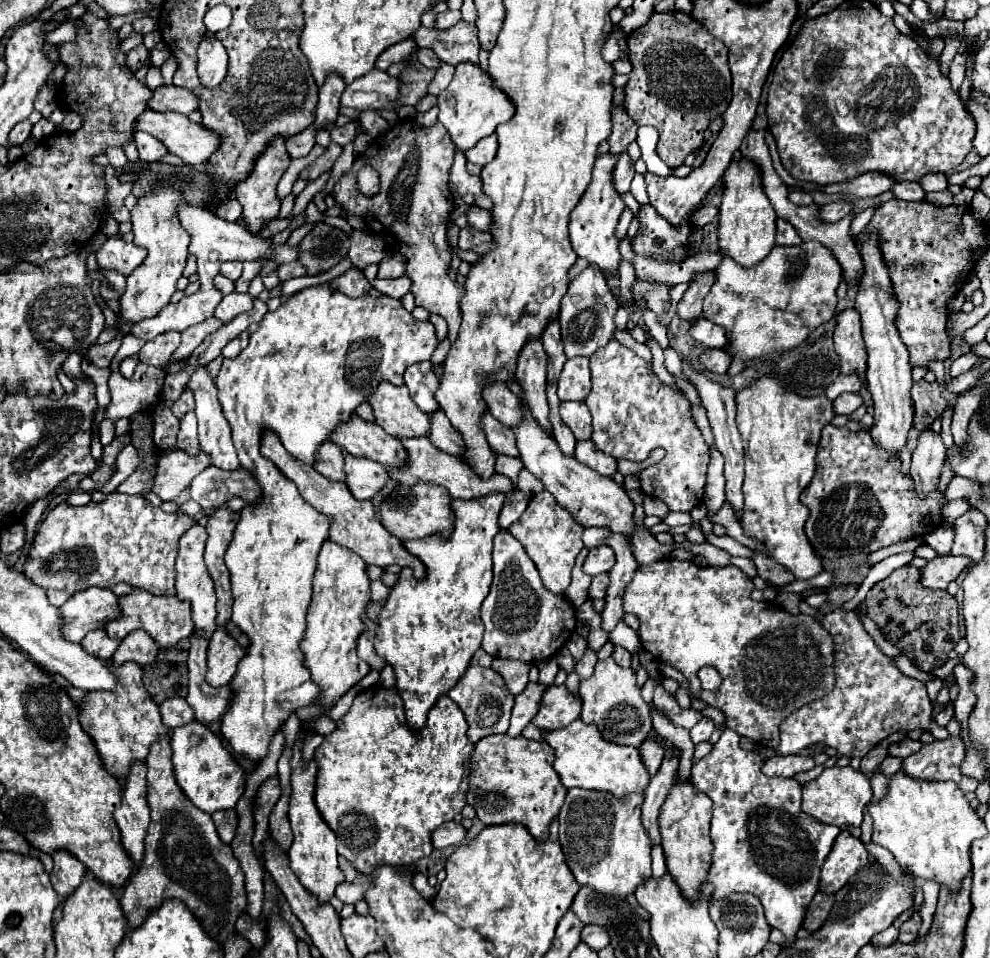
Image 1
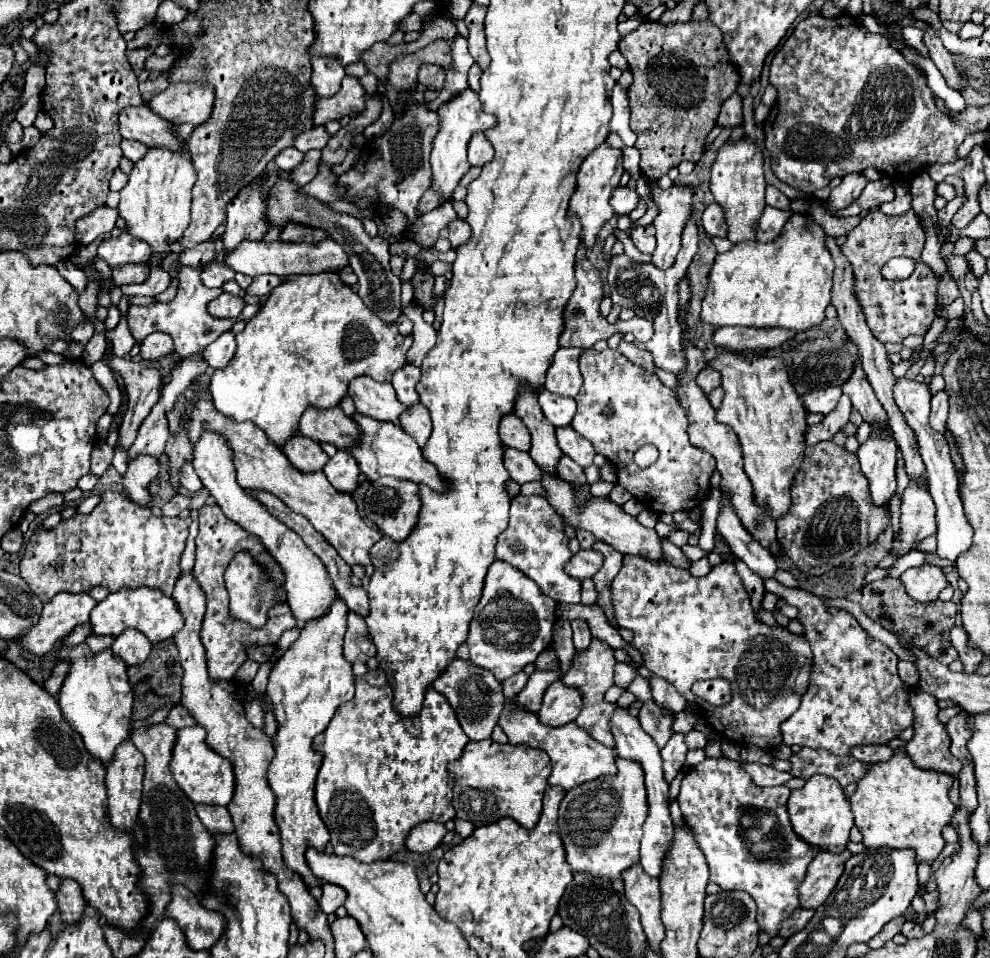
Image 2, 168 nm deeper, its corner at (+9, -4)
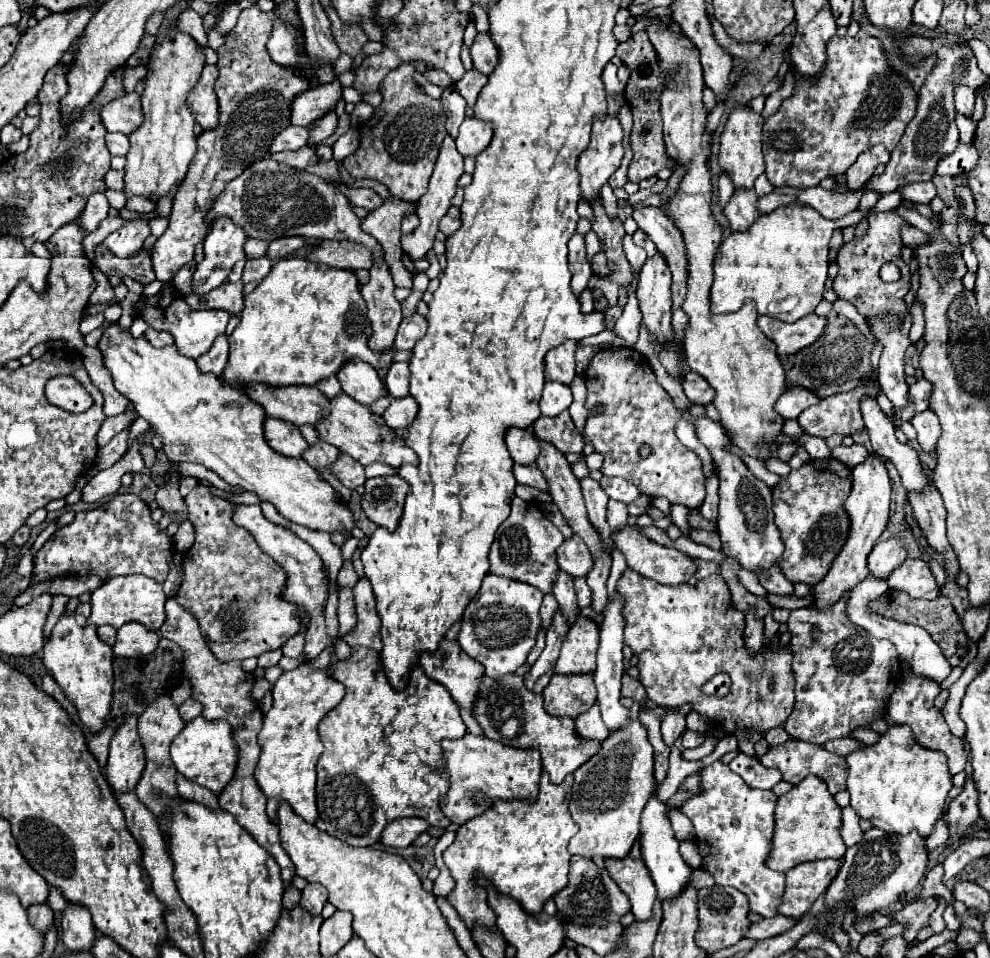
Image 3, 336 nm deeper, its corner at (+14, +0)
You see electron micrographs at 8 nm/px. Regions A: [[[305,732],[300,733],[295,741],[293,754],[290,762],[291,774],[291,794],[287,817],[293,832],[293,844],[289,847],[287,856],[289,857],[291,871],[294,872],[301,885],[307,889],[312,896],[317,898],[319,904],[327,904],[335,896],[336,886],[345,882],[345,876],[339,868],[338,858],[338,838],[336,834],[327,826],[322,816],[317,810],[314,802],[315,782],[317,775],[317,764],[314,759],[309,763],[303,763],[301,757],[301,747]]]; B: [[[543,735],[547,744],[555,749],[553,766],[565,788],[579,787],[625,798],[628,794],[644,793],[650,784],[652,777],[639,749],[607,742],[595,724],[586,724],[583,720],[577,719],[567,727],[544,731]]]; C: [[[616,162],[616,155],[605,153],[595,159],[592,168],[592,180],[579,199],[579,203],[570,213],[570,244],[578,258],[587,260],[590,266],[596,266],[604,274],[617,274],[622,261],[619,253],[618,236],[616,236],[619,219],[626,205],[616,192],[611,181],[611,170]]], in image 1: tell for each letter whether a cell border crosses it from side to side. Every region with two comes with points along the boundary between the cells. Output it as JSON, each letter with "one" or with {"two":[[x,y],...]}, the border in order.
{"A":"one","B":"one","C":"one"}

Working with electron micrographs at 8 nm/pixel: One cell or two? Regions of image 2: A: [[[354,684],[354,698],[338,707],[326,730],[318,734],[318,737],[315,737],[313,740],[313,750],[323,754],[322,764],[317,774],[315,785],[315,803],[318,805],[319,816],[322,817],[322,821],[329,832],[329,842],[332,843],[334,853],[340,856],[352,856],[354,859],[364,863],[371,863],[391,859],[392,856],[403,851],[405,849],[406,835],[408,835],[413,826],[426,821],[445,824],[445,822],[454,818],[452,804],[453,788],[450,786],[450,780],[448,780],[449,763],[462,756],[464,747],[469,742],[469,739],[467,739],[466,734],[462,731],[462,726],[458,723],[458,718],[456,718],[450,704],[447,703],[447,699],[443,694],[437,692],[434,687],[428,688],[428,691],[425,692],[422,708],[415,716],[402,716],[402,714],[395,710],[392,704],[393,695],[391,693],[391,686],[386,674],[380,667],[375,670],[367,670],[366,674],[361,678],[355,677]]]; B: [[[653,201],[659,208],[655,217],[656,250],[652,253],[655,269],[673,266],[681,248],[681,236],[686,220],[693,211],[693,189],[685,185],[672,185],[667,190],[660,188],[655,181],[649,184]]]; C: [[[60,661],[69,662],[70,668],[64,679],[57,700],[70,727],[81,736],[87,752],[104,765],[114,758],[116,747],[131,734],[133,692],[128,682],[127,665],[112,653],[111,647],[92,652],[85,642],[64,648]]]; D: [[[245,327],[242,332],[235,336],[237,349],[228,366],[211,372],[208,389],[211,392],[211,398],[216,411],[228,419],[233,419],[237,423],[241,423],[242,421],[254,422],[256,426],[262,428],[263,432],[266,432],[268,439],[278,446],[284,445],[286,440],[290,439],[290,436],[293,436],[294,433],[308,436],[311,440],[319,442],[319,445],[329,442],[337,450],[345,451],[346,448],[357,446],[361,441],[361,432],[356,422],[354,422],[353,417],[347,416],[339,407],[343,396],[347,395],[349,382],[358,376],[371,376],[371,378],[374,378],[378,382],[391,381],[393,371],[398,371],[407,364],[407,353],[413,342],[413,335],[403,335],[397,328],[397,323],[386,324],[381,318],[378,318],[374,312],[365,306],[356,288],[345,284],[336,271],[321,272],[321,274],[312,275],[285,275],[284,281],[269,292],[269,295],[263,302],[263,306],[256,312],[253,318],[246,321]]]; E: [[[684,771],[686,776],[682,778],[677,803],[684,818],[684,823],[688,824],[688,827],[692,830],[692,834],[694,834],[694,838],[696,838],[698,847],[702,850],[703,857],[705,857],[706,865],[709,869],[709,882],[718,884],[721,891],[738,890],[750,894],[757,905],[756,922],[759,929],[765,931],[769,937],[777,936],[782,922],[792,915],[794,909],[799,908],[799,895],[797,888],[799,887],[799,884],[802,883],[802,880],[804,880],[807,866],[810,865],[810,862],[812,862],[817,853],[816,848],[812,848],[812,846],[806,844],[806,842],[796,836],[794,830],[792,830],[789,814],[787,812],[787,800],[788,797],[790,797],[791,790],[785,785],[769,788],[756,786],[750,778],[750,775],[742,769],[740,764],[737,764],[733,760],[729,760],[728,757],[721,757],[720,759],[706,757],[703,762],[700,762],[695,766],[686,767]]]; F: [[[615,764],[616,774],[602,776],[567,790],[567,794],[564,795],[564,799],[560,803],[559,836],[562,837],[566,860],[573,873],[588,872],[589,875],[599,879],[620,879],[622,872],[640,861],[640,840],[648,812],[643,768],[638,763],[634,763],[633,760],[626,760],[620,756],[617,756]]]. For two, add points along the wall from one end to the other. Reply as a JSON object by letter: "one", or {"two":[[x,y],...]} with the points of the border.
{"A":"one","B":"one","C":"one","D":{"two":[[338,407],[321,408],[310,405],[298,418],[296,424],[297,432]]},"E":"one","F":"one"}

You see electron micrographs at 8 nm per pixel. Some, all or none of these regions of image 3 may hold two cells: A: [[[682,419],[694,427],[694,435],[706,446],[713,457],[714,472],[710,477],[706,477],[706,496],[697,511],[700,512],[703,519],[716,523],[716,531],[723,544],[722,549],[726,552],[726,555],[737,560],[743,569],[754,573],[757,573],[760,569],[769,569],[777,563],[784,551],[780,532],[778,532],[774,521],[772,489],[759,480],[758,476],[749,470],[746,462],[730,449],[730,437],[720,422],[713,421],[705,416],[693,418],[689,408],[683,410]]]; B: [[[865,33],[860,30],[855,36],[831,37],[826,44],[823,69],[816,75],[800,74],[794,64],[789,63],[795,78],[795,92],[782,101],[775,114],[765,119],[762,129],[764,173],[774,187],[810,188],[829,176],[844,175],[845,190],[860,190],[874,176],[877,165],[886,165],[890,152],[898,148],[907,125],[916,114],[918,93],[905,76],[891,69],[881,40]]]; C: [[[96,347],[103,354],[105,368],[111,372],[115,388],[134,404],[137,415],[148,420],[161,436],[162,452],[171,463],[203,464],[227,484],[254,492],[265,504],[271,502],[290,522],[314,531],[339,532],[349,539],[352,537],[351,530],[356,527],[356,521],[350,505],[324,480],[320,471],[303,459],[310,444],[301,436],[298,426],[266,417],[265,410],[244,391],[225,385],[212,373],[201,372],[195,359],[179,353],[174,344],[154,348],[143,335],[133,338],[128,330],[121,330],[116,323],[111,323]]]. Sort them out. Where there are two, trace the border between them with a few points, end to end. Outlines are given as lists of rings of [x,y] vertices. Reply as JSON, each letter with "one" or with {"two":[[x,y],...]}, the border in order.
{"A":{"two":[[714,472],[717,479],[718,495],[717,517],[715,521]]},"B":{"two":[[889,153],[881,144],[876,144],[863,151],[844,174]]},"C":{"two":[[266,417],[263,425],[266,441],[282,455],[302,457]]}}

